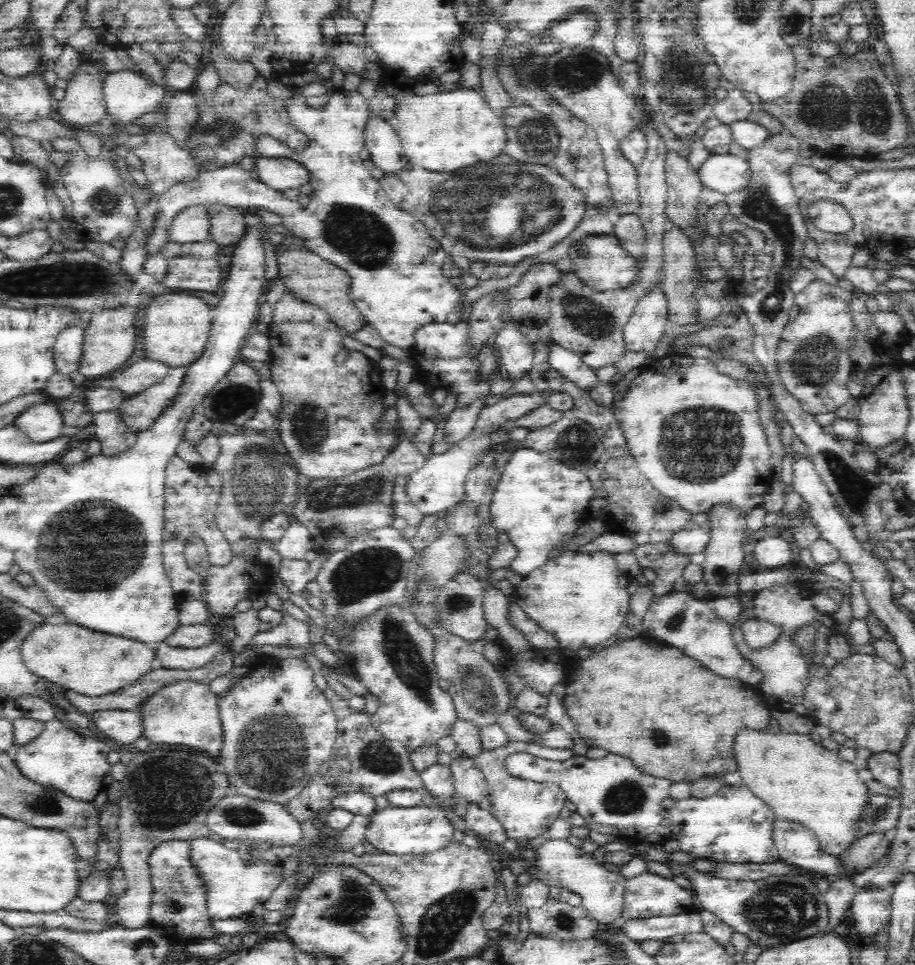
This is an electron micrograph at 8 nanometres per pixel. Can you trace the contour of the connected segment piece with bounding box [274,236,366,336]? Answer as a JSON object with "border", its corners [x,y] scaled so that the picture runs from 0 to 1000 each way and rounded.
{"border":[[[313,245],[308,253],[299,255],[299,261],[306,276],[304,290],[310,292],[317,305],[332,311],[334,315],[356,321],[363,336],[378,342],[383,348],[400,338],[400,332],[396,330],[396,325],[389,321],[389,317],[383,311],[383,286],[378,284],[378,280],[352,269],[348,263],[334,257],[334,251],[330,247],[323,247],[323,245]]]}

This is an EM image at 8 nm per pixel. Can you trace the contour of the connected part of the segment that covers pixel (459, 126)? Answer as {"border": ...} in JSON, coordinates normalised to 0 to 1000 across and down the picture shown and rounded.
{"border":[[[496,93],[496,95],[481,95],[468,99],[444,99],[435,104],[435,114],[426,124],[426,131],[437,141],[439,158],[448,174],[463,174],[481,180],[498,178],[520,168],[533,168],[546,162],[555,147],[551,126],[531,110],[531,104],[527,102],[525,93]]]}

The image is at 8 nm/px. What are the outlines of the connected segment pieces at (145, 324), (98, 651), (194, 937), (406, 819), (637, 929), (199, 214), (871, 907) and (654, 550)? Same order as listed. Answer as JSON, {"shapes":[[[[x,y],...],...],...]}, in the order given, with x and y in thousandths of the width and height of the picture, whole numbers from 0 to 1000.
{"shapes":[[[[173,301],[168,313],[157,321],[153,321],[151,334],[155,340],[155,350],[157,350],[155,363],[160,365],[160,371],[177,375],[188,383],[205,377],[210,379],[210,375],[221,369],[234,332],[232,332],[230,315],[225,311],[208,307],[203,303],[195,305],[195,303]]],[[[52,642],[50,647],[37,651],[37,655],[33,655],[24,667],[22,676],[28,694],[37,701],[98,723],[144,711],[166,696],[166,686],[170,684],[170,674],[162,672],[157,665],[103,655],[70,642]]],[[[186,870],[170,877],[164,885],[164,908],[166,908],[166,943],[164,955],[179,964],[181,978],[197,978],[197,976],[221,976],[232,974],[238,966],[230,960],[232,951],[225,939],[225,916],[219,910],[214,895],[208,889],[208,873],[203,870]]],[[[452,835],[452,837],[422,837],[417,841],[409,841],[407,852],[400,860],[400,868],[404,877],[411,877],[413,881],[422,885],[474,885],[477,881],[494,875],[496,856],[490,850],[487,837],[466,837],[466,835]]],[[[765,945],[758,947],[739,947],[739,949],[715,949],[715,951],[699,951],[699,953],[686,953],[678,955],[678,966],[686,970],[689,974],[702,978],[704,974],[723,974],[739,968],[761,968],[769,966],[767,949]]],[[[214,211],[214,213],[203,213],[195,224],[188,228],[184,236],[184,247],[186,251],[199,253],[199,255],[210,255],[210,253],[221,253],[230,242],[230,222],[227,222],[227,211]]],[[[942,920],[931,935],[933,964],[944,976],[955,976],[955,970],[973,960],[975,949],[975,922]]],[[[732,562],[695,566],[691,570],[691,574],[695,576],[699,589],[710,589],[719,597],[713,603],[715,605],[713,609],[715,609],[715,618],[717,620],[723,620],[723,618],[737,613],[739,601],[745,599],[748,589],[754,584],[754,578],[743,576],[743,574],[739,576],[739,572],[734,570],[734,564]]]]}

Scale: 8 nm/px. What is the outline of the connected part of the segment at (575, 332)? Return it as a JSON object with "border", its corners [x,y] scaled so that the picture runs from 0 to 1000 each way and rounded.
{"border":[[[616,278],[612,290],[601,298],[599,311],[601,330],[597,336],[601,340],[601,348],[610,359],[634,367],[636,375],[649,385],[658,379],[671,379],[684,367],[682,340],[689,334],[699,311],[695,296],[682,301],[649,303],[625,282],[625,278]]]}

